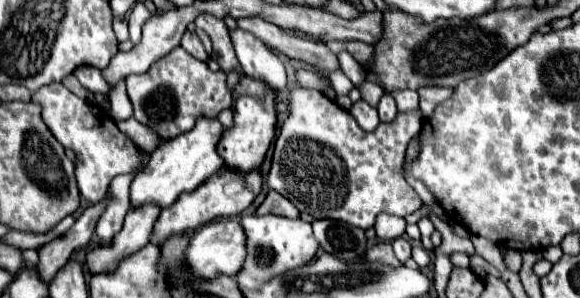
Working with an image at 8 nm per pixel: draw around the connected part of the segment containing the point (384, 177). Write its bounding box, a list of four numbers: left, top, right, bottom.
[267,87,423,229]

